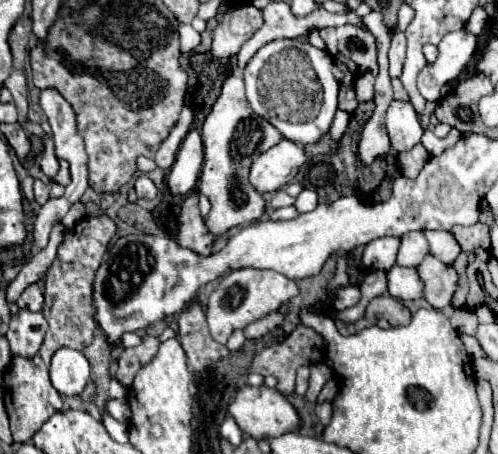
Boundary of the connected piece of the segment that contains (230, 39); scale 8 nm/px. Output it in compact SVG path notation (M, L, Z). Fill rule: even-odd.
M251 4L231 6L219 26L213 30L213 44L209 50L209 60L229 58L239 52L239 48L261 28L261 10Z

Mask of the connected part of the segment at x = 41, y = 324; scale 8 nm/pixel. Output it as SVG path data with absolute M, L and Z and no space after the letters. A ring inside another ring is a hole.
M19 310L9 322L7 330L7 340L9 340L9 352L11 358L23 356L23 358L33 358L45 338L47 332L47 320L43 318L41 312L29 312L29 310Z

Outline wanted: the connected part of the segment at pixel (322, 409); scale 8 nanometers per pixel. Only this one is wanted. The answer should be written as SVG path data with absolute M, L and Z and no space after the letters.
M321 402L321 404L317 404L317 408L315 408L315 414L317 414L317 418L321 420L321 424L323 426L327 426L329 422L331 422L331 402Z

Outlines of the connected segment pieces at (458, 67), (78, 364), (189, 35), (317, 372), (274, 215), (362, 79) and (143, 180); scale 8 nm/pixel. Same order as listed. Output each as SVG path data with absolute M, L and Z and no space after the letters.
M465 28L445 34L439 42L439 56L435 64L429 64L419 72L421 96L429 102L437 102L441 98L441 88L459 76L473 58L475 48L477 38Z
M59 348L51 358L51 382L61 396L77 396L85 390L91 368L83 352Z
M191 24L179 26L179 38L181 38L181 52L191 52L199 44L199 32L191 28Z
M317 364L317 366L311 366L311 378L309 378L309 390L305 394L305 398L309 402L315 402L323 384L333 376L333 370L327 366L327 364Z
M287 206L287 208L277 208L277 210L273 210L271 212L271 220L293 220L293 218L297 218L299 216L299 212L297 212L297 208L295 206Z
M363 74L355 80L355 92L357 92L359 102L373 100L373 82L375 82L375 78L369 74Z
M145 174L137 176L137 180L135 180L135 192L137 192L139 198L147 198L147 200L151 200L151 198L157 196L155 184L153 184Z

